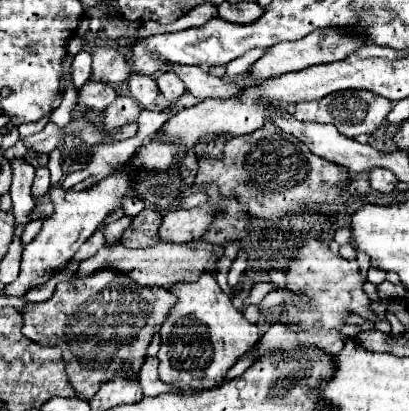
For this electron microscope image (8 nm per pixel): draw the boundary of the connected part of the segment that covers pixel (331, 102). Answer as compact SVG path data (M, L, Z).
M340 91L338 95L326 95L326 99L318 99L318 103L298 103L294 117L298 121L314 121L314 123L332 123L346 137L356 137L360 133L372 135L384 121L390 111L388 99L378 99L378 95L370 95L368 91Z

